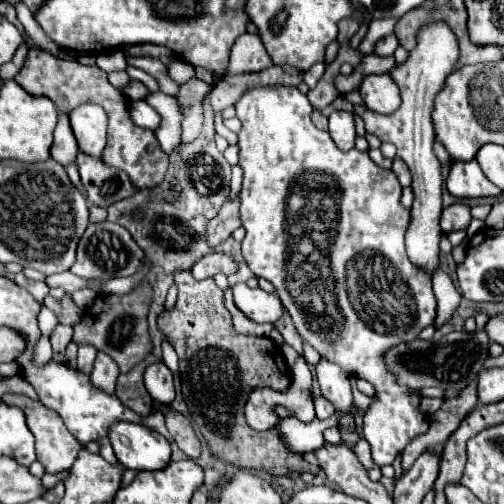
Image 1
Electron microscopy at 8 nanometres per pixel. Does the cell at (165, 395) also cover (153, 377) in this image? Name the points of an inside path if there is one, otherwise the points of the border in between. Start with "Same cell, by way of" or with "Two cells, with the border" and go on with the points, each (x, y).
Same cell, by way of (158, 386)

